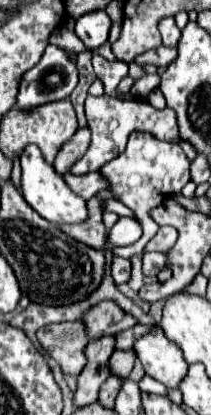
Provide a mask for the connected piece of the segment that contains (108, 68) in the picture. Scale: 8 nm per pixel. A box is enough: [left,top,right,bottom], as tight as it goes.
[93,55,133,99]

